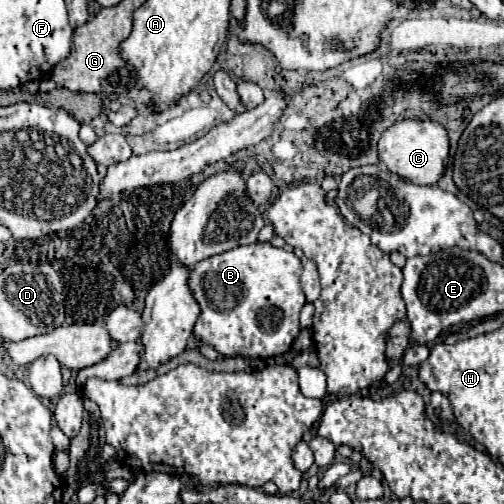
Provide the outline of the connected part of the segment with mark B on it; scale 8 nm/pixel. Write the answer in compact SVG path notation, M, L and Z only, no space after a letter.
M270 242L238 246L194 264L188 280L190 292L200 306L200 316L192 328L194 340L212 346L226 358L284 354L300 334L298 316L306 304L300 276L300 258Z

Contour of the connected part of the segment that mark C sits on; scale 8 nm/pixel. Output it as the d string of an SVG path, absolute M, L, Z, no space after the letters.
M402 120L392 124L378 140L378 158L394 174L410 180L412 184L436 184L444 174L444 162L448 160L450 138L444 126L430 120Z

